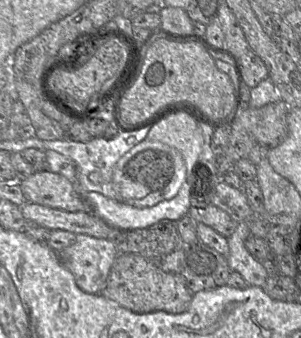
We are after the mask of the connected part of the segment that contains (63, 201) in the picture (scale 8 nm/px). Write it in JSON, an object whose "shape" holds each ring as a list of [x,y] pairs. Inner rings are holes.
{"shape":[[[50,170],[36,171],[27,179],[19,183],[26,202],[56,208],[68,212],[91,212],[93,209],[88,203],[81,200],[81,193],[76,184],[61,174]]]}

